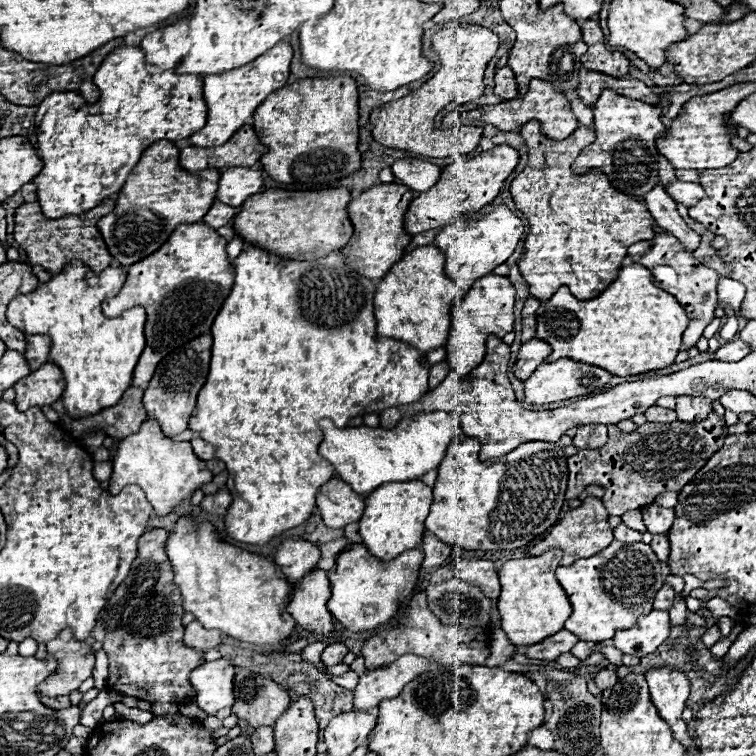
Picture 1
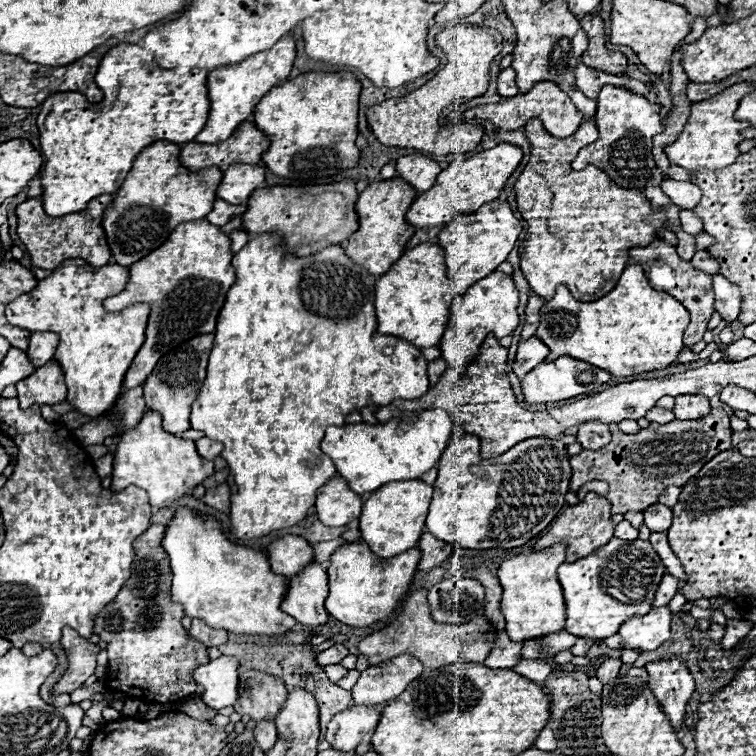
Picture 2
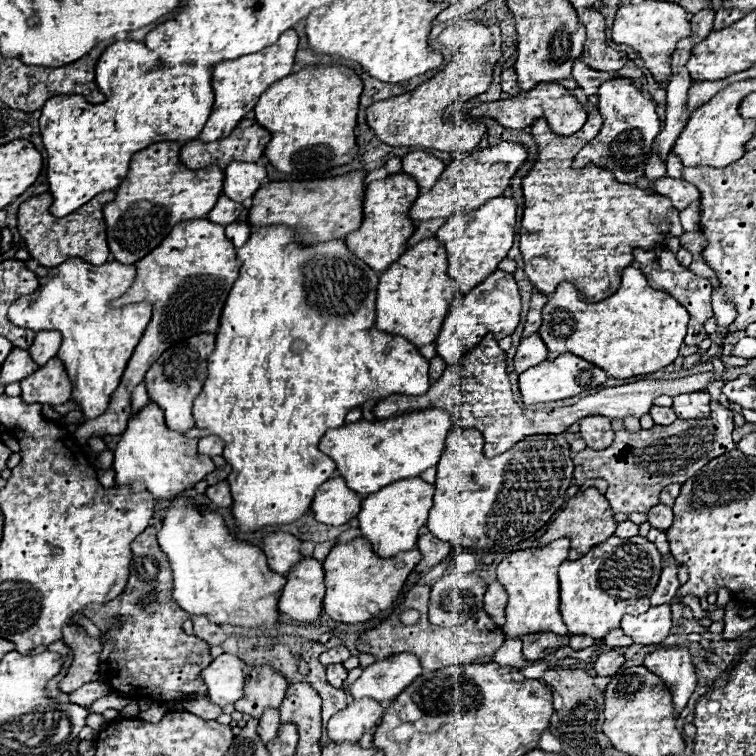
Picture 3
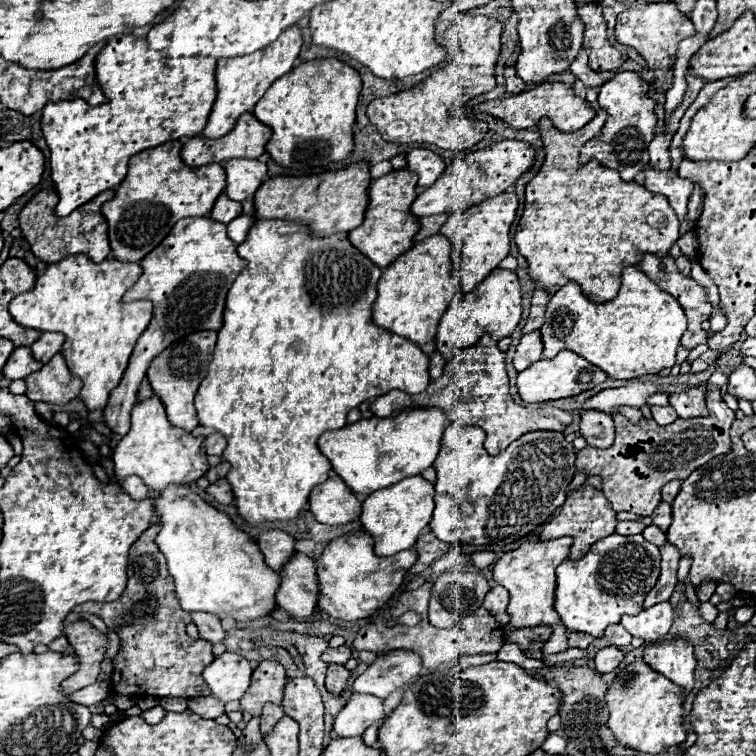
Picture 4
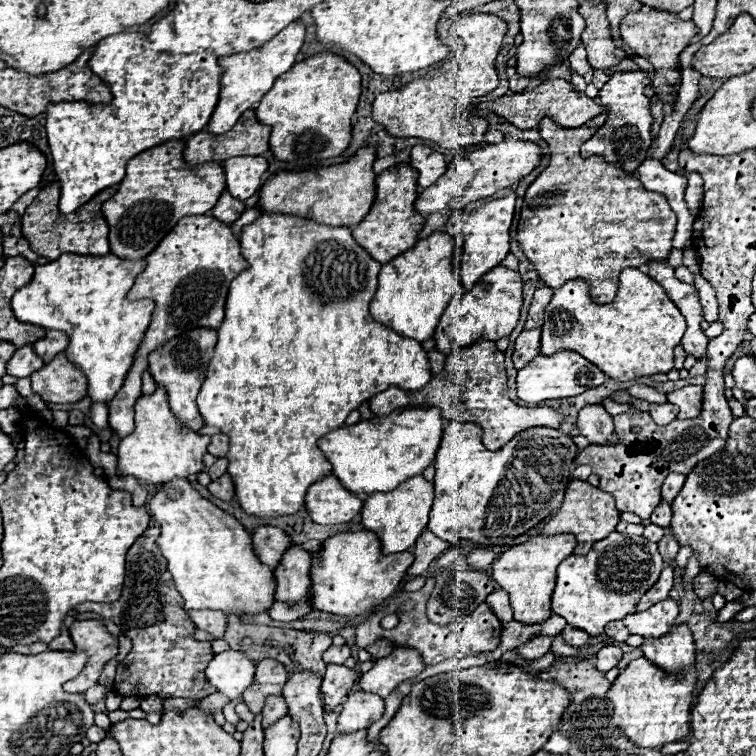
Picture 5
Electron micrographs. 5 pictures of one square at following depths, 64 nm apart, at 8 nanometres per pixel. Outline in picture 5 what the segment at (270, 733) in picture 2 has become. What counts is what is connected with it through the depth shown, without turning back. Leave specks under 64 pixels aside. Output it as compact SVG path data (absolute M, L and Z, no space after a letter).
M270 696L270 698L266 698L266 706L262 710L262 716L264 716L262 726L266 728L266 726L274 724L278 718L282 718L286 714L288 714L288 706L286 706L284 698L282 696Z

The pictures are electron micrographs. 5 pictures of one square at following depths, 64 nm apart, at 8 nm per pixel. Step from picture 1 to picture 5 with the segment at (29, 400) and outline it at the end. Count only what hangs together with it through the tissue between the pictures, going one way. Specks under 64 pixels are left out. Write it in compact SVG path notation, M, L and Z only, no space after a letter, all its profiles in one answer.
M58 354L52 362L48 362L38 374L30 376L32 390L40 394L42 400L54 404L78 402L88 394L86 376L78 370L66 354Z

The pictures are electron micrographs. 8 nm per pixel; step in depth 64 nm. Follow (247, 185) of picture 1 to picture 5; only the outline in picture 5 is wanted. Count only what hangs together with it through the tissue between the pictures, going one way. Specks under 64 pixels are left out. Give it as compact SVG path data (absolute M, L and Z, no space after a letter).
M230 158L222 166L226 170L226 188L238 200L248 200L260 188L260 178L268 170L266 158Z

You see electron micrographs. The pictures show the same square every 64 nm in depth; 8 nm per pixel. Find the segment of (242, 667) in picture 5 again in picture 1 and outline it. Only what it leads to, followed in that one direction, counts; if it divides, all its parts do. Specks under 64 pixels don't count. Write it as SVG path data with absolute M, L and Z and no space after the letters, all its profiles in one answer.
M220 658L204 662L190 674L190 682L196 688L196 702L206 714L216 714L218 710L232 706L234 672L236 666Z

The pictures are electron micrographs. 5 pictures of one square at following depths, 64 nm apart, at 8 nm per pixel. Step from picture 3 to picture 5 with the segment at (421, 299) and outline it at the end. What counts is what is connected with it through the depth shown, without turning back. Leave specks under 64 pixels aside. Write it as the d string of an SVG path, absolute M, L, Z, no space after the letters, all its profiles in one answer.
M438 230L438 234L430 234L430 238L420 240L414 248L384 264L378 278L378 290L370 304L372 318L406 338L418 342L430 340L450 298L462 290L452 270L452 246L454 238Z

